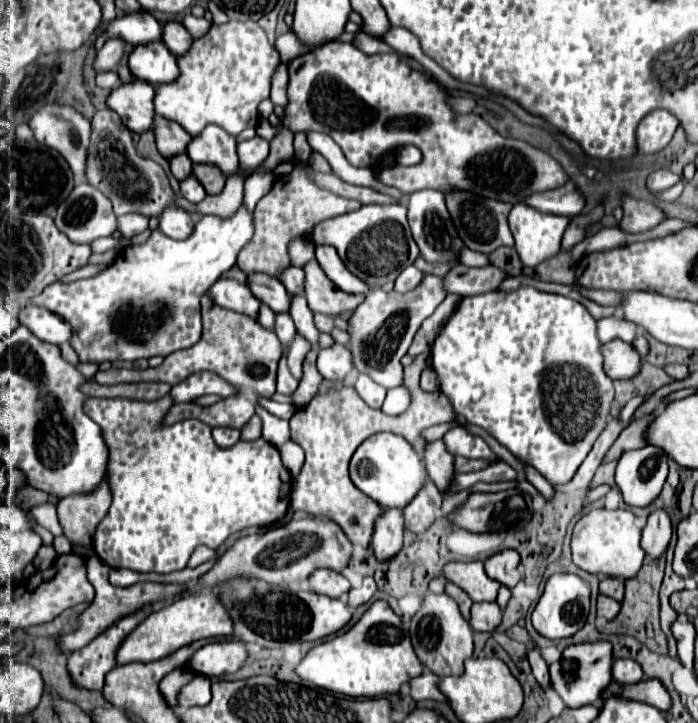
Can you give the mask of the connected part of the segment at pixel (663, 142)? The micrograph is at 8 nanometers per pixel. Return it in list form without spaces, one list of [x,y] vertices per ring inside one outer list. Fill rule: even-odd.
[[[667,111],[649,113],[637,129],[637,153],[651,155],[665,149],[677,129],[677,119]]]

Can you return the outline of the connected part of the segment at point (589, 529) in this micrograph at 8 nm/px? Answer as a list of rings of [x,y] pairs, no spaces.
[[[593,509],[587,515],[583,515],[573,529],[571,557],[579,569],[591,575],[629,579],[637,575],[645,559],[645,551],[641,549],[639,541],[641,541],[641,529],[635,525],[635,515],[631,511]]]

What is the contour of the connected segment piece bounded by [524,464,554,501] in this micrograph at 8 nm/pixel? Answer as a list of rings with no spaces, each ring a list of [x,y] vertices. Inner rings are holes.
[[[525,464],[524,475],[527,481],[529,481],[545,498],[549,501],[554,495],[554,489],[552,485],[529,464]]]

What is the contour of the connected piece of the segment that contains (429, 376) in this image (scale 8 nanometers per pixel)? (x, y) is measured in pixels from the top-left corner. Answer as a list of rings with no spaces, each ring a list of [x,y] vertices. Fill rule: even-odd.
[[[427,367],[421,373],[421,389],[423,391],[439,391],[439,387],[437,387],[437,375],[433,375],[431,367]]]

